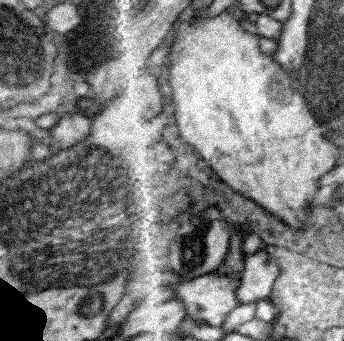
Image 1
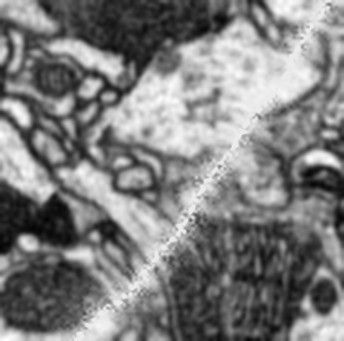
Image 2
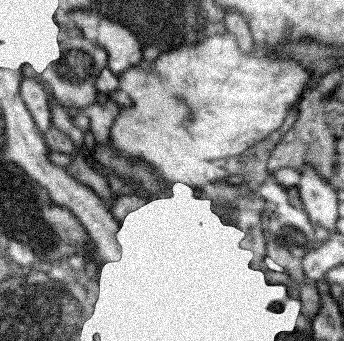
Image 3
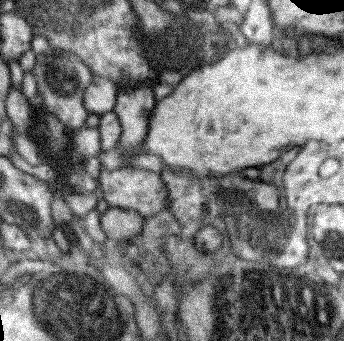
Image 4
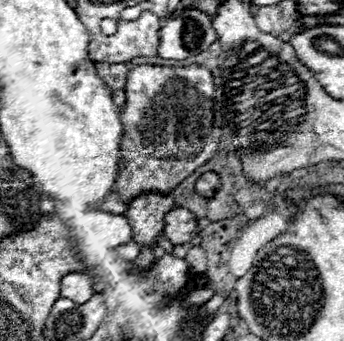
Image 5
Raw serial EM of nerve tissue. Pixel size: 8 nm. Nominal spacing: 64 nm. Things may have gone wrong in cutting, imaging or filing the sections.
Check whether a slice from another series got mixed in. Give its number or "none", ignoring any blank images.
none

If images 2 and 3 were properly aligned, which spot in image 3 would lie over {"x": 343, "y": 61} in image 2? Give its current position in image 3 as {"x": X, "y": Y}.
{"x": 312, "y": 97}

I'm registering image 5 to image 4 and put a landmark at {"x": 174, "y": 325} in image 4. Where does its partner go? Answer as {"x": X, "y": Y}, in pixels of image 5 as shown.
{"x": 281, "y": 197}

